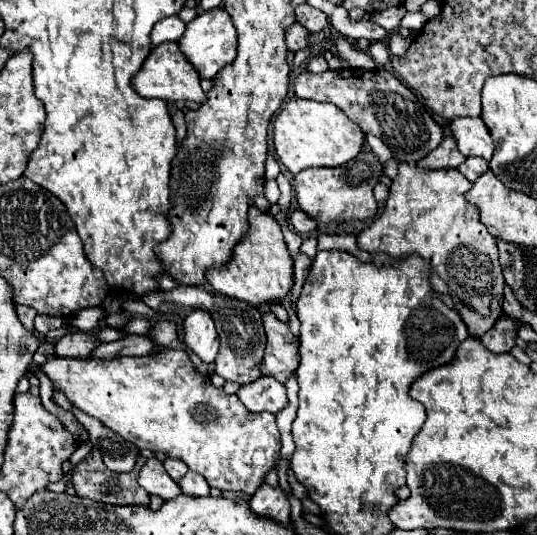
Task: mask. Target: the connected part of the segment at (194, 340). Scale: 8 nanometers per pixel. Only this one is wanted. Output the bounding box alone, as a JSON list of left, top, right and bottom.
[183,310,219,362]

